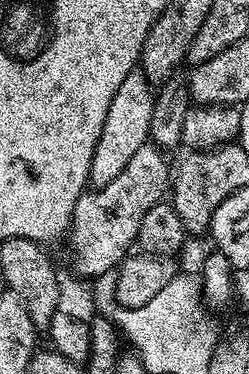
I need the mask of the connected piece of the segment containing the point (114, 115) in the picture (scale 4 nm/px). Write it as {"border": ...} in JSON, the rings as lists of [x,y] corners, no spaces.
{"border":[[[143,71],[130,72],[125,82],[121,82],[117,94],[113,94],[113,102],[109,102],[105,126],[101,126],[101,138],[97,138],[97,146],[93,150],[89,180],[95,188],[103,188],[109,182],[113,182],[113,178],[121,174],[129,158],[133,158],[133,154],[137,154],[137,150],[141,150],[141,146],[148,143],[154,105],[155,92]]]}

